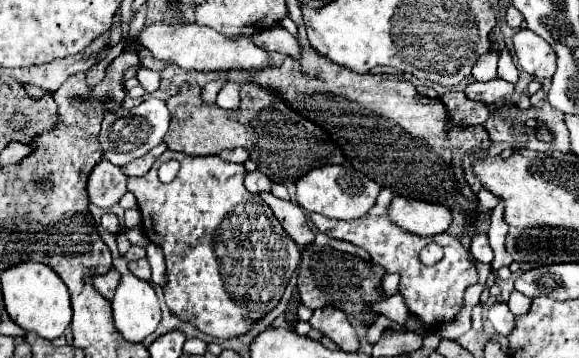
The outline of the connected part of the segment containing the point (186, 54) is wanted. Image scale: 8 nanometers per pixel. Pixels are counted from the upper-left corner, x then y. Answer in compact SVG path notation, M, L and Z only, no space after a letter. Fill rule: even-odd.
M154 23L144 27L138 41L150 49L156 59L176 63L186 71L260 71L268 67L270 53L252 43L250 37L224 37L222 33L200 25Z

